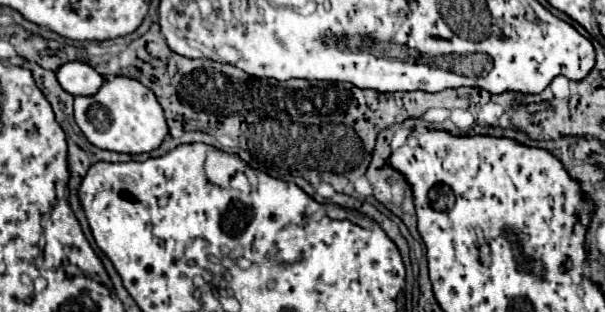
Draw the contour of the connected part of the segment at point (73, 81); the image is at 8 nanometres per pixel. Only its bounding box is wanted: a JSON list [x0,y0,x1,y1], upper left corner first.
[55,61,105,95]

